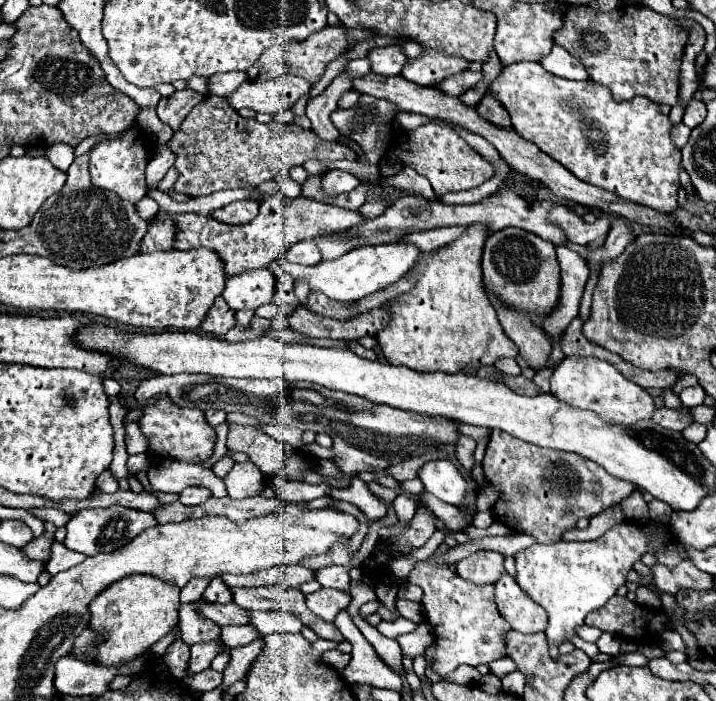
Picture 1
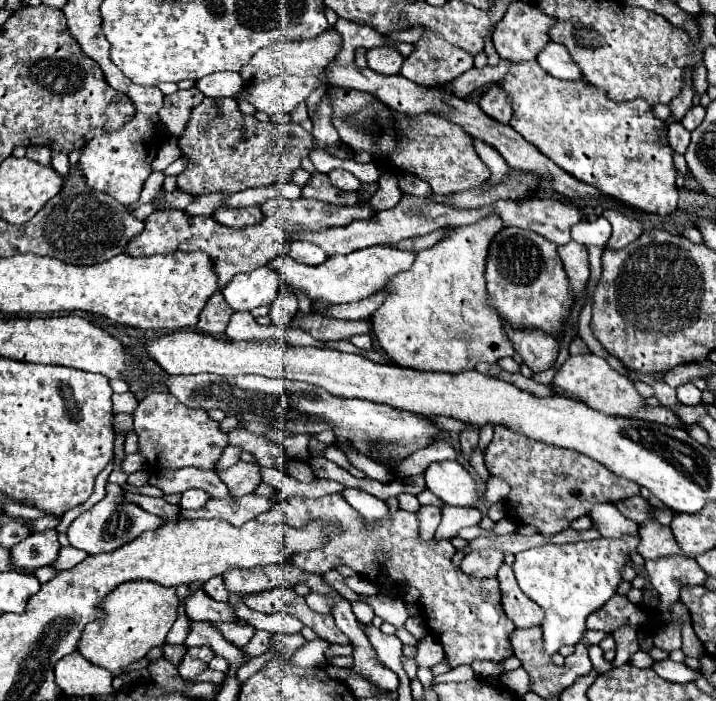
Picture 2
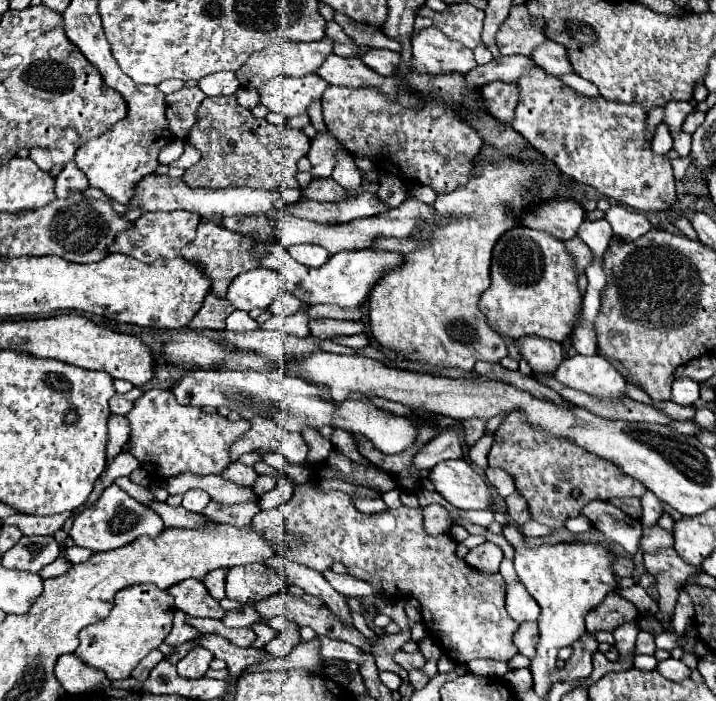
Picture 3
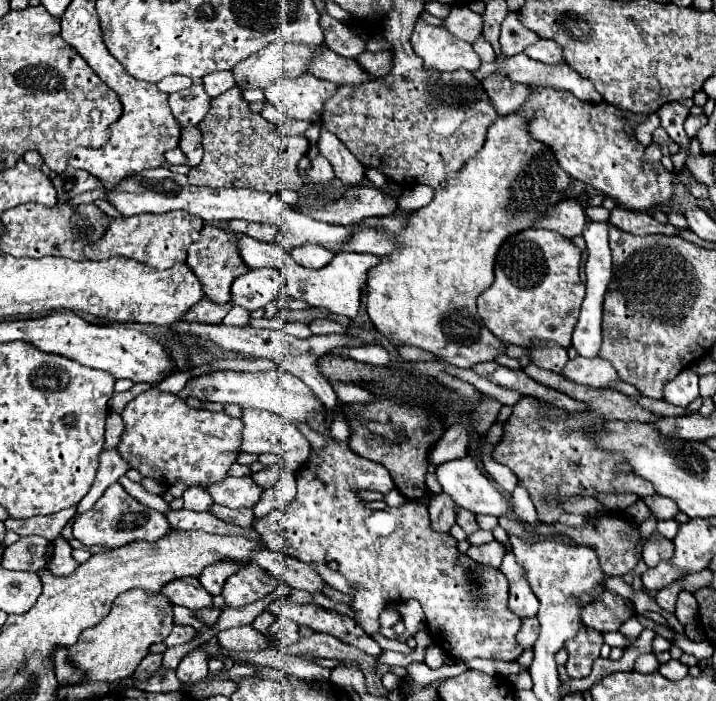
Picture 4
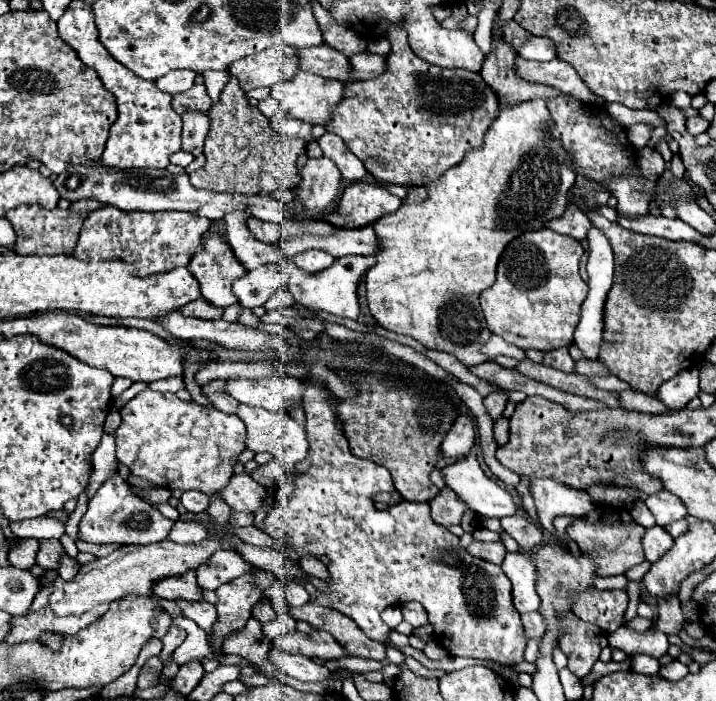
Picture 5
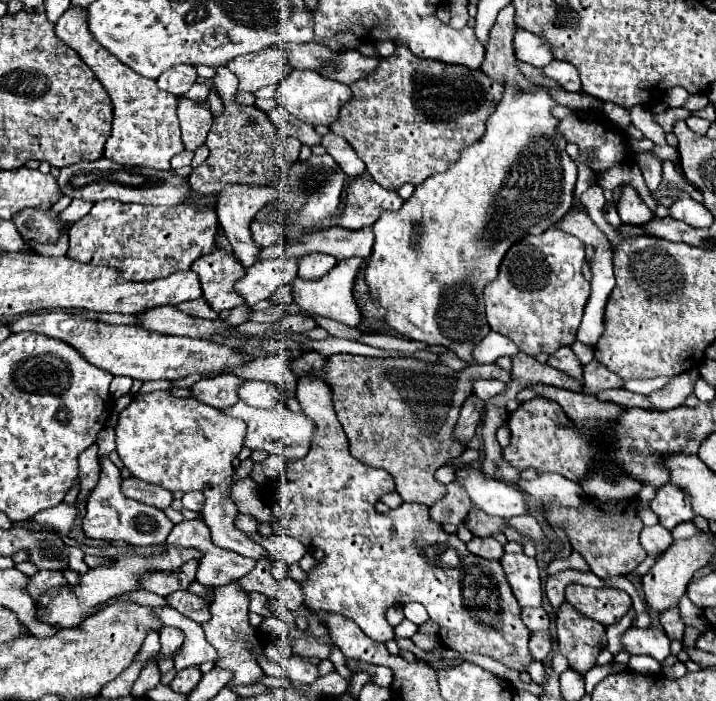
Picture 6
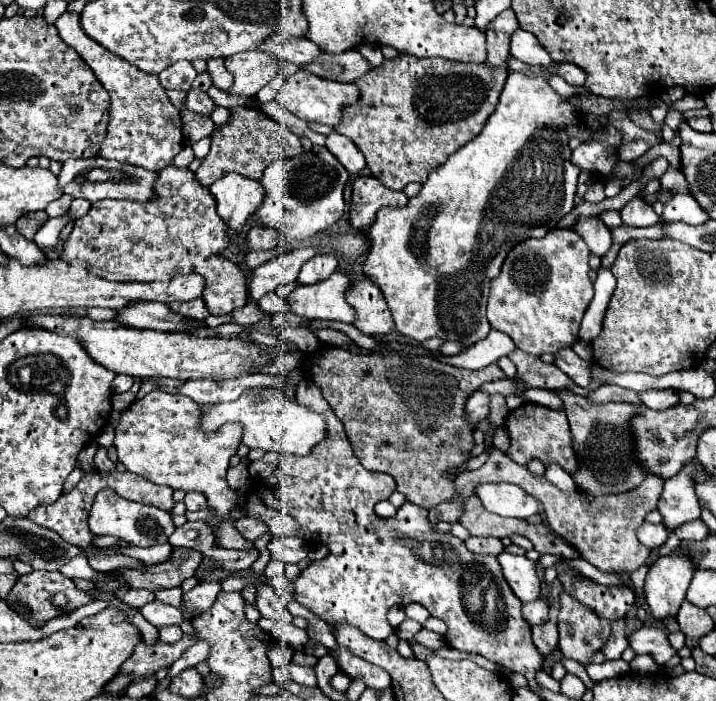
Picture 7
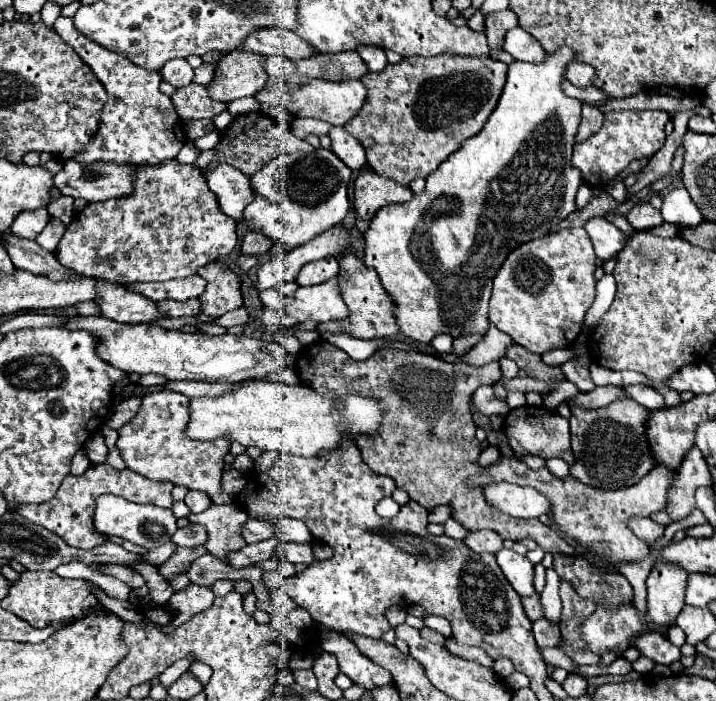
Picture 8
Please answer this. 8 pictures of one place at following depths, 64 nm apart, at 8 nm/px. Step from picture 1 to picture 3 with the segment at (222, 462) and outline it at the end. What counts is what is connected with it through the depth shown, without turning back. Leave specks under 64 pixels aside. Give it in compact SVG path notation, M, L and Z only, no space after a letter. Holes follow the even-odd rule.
M252 418L250 430L244 432L230 448L230 456L234 460L240 454L256 452L256 450L276 450L286 456L290 464L304 464L308 456L308 444L304 442L300 432L288 432L280 428L274 420Z

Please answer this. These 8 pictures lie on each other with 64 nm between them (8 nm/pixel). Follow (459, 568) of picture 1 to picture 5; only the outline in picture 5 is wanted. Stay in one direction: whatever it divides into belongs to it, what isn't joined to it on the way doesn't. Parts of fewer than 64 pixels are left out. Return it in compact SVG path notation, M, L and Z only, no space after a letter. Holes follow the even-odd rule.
M474 540L466 550L476 558L482 558L482 560L488 560L494 564L502 564L504 554L506 554L506 548L502 542L478 542L478 540Z

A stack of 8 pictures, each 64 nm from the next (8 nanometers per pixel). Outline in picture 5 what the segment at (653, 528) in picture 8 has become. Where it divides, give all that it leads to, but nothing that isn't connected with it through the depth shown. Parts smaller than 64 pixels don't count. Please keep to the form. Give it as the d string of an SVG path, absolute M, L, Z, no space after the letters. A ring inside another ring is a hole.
M652 526L644 532L642 536L642 544L644 544L644 554L646 554L646 560L650 562L656 562L658 558L662 558L670 546L672 546L674 538L662 528L662 526Z

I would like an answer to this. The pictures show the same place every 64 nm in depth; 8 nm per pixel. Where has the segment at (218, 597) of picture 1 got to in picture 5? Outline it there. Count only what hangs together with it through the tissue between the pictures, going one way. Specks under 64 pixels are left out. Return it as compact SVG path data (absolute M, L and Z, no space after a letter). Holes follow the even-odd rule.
M220 550L212 554L212 558L208 558L208 564L202 564L196 570L198 586L216 590L220 584L226 584L236 576L244 576L250 570L252 570L252 564L248 564L238 552Z

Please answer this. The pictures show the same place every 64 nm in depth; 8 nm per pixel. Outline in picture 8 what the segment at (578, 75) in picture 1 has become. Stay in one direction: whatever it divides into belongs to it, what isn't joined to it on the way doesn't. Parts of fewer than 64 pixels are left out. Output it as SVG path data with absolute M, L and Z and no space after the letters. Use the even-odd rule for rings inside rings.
M520 26L506 32L502 48L508 54L512 54L512 58L524 60L524 62L542 62L546 56L540 42L534 36L530 36L526 30L522 30Z

